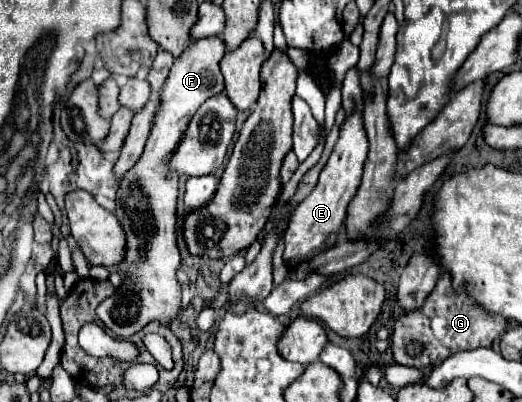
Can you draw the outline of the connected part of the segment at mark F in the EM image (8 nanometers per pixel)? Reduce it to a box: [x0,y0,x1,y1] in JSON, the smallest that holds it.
[97,36,225,340]

